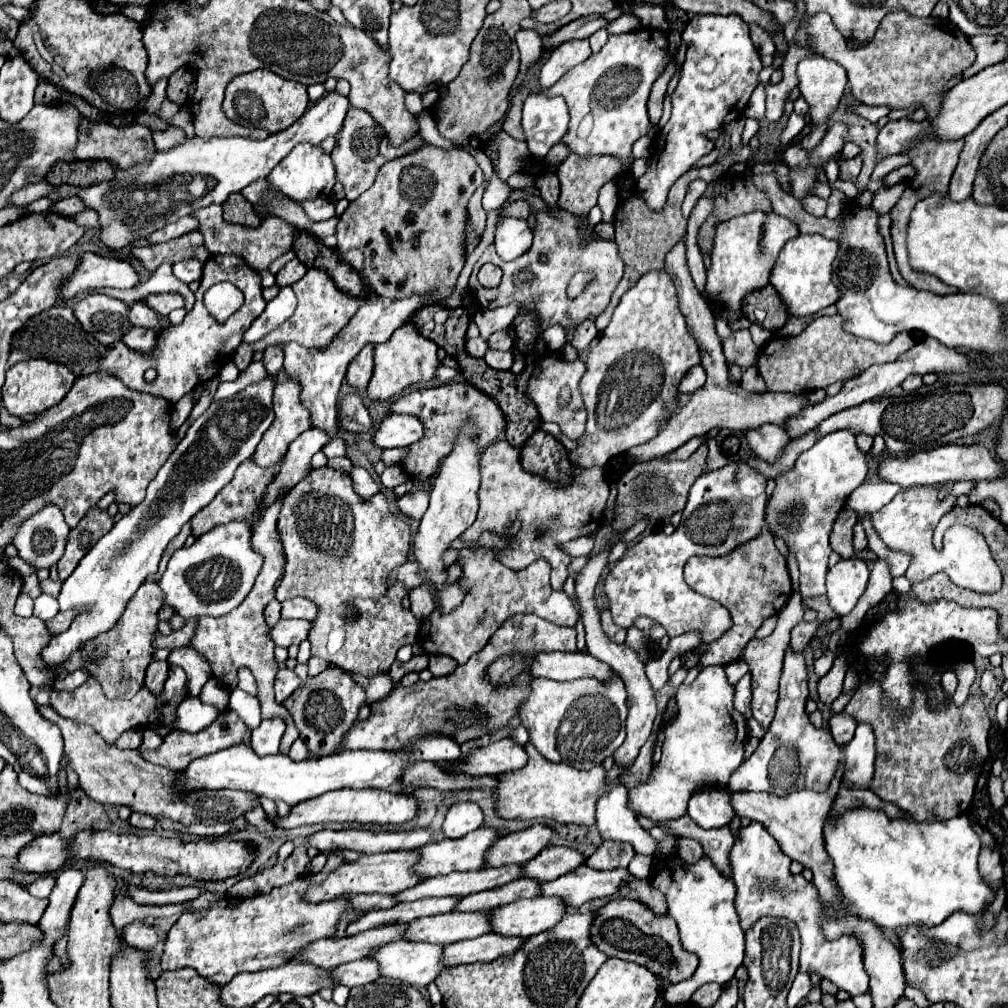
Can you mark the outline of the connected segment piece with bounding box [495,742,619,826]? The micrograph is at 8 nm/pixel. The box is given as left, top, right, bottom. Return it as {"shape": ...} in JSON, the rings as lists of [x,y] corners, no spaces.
{"shape":[[[531,742],[525,744],[529,762],[521,770],[503,774],[499,778],[499,788],[495,792],[497,798],[497,814],[501,818],[553,818],[563,824],[595,824],[595,806],[601,796],[619,786],[619,780],[607,782],[607,770],[597,764],[591,770],[577,770],[569,764],[553,764],[535,752]]]}

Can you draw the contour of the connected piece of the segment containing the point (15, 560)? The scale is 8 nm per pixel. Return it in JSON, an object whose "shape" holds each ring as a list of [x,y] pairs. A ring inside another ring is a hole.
{"shape":[[[19,556],[8,558],[7,564],[22,577],[37,571],[35,567],[23,561]]]}

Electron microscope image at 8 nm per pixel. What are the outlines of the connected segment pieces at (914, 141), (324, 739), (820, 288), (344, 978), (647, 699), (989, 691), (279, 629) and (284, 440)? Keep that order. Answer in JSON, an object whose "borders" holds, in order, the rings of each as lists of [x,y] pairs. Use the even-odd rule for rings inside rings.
{"borders":[[[[901,118],[897,122],[887,122],[887,126],[879,132],[877,136],[877,156],[879,160],[893,156],[893,154],[907,154],[911,158],[911,166],[917,170],[915,178],[905,186],[901,198],[897,200],[897,204],[891,208],[889,216],[891,216],[891,238],[893,238],[893,250],[895,250],[895,260],[899,266],[901,276],[905,278],[905,282],[917,290],[929,290],[935,294],[955,294],[957,290],[947,286],[945,282],[941,282],[939,278],[935,278],[933,274],[927,272],[917,272],[909,266],[909,254],[907,254],[907,226],[909,226],[909,216],[913,206],[919,200],[925,200],[933,194],[945,194],[949,188],[949,180],[955,172],[959,154],[963,148],[963,140],[937,140],[937,136],[931,132],[931,124],[927,120],[923,122],[913,122],[907,118]]],[[[331,664],[321,674],[309,678],[287,700],[283,700],[283,706],[289,710],[293,722],[299,730],[299,736],[307,744],[311,758],[323,758],[323,756],[337,752],[337,748],[343,742],[343,736],[355,724],[359,708],[365,702],[367,702],[367,698],[365,698],[363,686],[357,684],[349,672]]],[[[799,234],[795,240],[789,240],[771,270],[771,284],[779,292],[781,300],[787,304],[787,310],[793,316],[811,316],[827,306],[833,306],[841,298],[841,290],[831,280],[831,266],[837,258],[839,242],[827,240],[823,236]]],[[[371,958],[341,964],[341,966],[333,968],[331,974],[339,984],[345,984],[349,988],[369,984],[369,982],[375,982],[375,980],[381,978],[379,964],[377,964],[377,960],[371,960]]],[[[609,542],[605,546],[603,552],[591,556],[591,560],[587,562],[587,566],[583,568],[583,572],[579,572],[579,576],[575,578],[575,592],[577,592],[577,598],[581,602],[581,620],[585,624],[585,632],[587,632],[587,652],[593,654],[595,658],[603,660],[605,664],[609,664],[617,676],[621,676],[621,680],[625,682],[625,688],[627,688],[627,708],[629,708],[629,716],[627,716],[627,738],[625,742],[613,752],[613,758],[615,762],[623,764],[623,766],[631,766],[641,750],[641,746],[647,742],[649,734],[651,734],[651,728],[653,728],[653,722],[655,722],[655,716],[657,716],[657,700],[655,700],[655,692],[645,676],[645,664],[643,660],[639,658],[639,654],[629,648],[627,644],[615,644],[613,640],[609,640],[603,630],[601,630],[601,624],[599,624],[599,610],[595,606],[595,596],[593,596],[593,590],[599,582],[599,576],[603,572],[603,568],[607,566],[607,558],[611,554],[611,548],[613,548],[615,542]]],[[[991,672],[981,674],[981,690],[985,692],[987,698],[991,698],[991,700],[995,698],[995,692],[999,690],[999,684],[997,684],[997,680],[995,680],[995,676]]],[[[279,620],[279,624],[273,626],[269,634],[277,646],[289,648],[291,644],[301,644],[303,640],[307,640],[311,628],[313,622],[309,620]]],[[[279,376],[277,378],[279,384],[275,386],[275,394],[273,394],[273,410],[275,410],[275,420],[273,424],[269,426],[269,430],[263,434],[263,440],[259,442],[259,448],[255,450],[255,456],[253,460],[259,464],[259,466],[267,466],[267,464],[275,464],[275,460],[279,460],[285,452],[287,452],[287,446],[299,436],[303,434],[305,430],[313,428],[311,424],[311,412],[309,408],[303,404],[301,400],[301,384],[297,378],[293,376]]]]}

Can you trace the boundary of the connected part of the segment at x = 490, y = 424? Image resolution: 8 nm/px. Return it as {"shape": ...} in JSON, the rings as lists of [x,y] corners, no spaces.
{"shape":[[[451,382],[451,384],[439,386],[439,388],[425,388],[425,390],[411,392],[407,396],[399,398],[391,406],[391,412],[417,416],[419,420],[423,420],[423,424],[427,428],[427,436],[423,436],[423,440],[415,442],[411,446],[409,454],[401,462],[403,470],[409,476],[415,476],[419,480],[429,478],[439,468],[439,462],[443,460],[443,456],[447,452],[451,452],[451,444],[455,440],[455,432],[459,430],[459,424],[463,424],[465,418],[473,418],[479,424],[479,442],[481,442],[483,448],[489,446],[491,442],[495,442],[497,436],[507,426],[507,420],[505,420],[503,412],[499,410],[499,406],[495,404],[495,400],[491,400],[487,394],[479,392],[475,386],[461,384],[461,382]]]}

